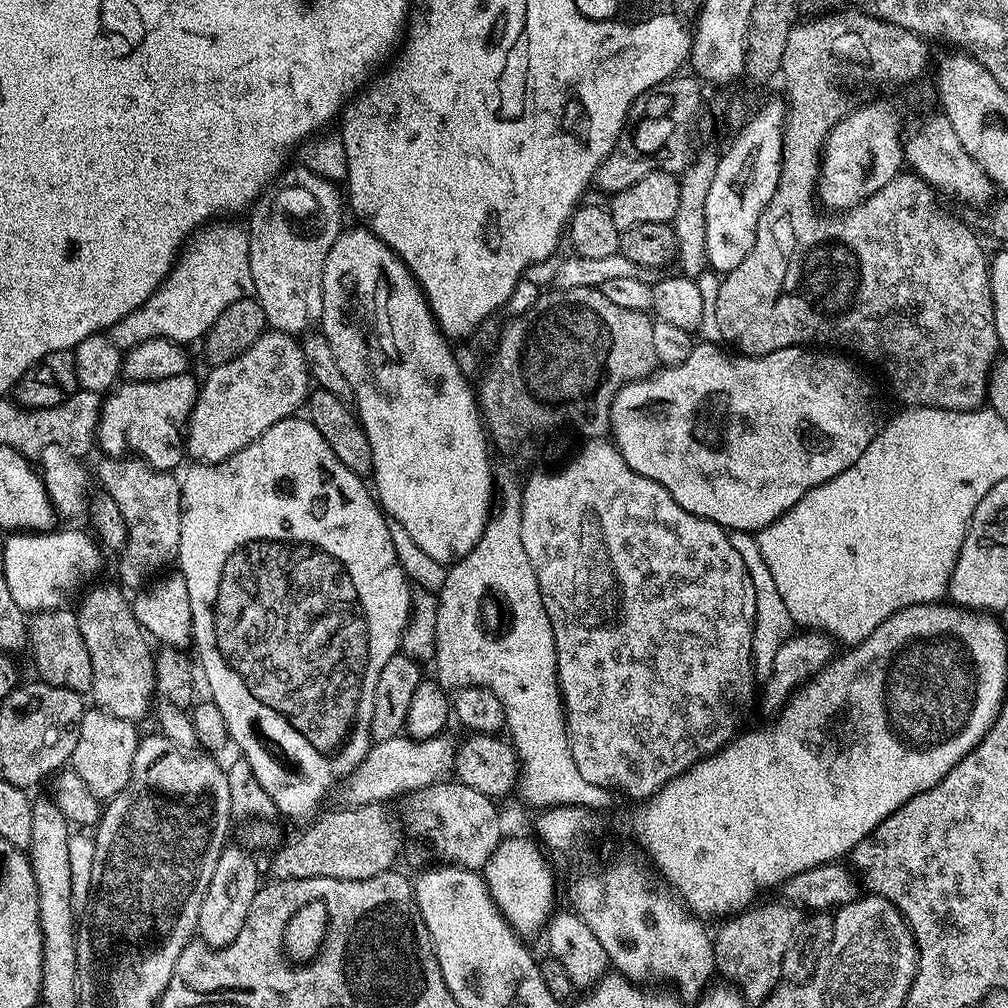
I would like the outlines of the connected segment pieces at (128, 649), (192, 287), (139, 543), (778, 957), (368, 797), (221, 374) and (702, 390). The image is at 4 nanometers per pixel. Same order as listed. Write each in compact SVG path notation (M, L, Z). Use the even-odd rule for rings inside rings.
M115 583L113 584L114 585L104 584L101 586L101 588L94 588L95 586L89 587L87 591L83 593L82 599L84 598L84 601L81 602L80 608L77 607L75 609L75 614L78 618L78 630L82 630L82 642L86 642L86 650L90 650L90 662L94 666L94 682L92 683L92 691L90 693L90 696L91 699L96 699L93 700L95 707L103 708L105 712L114 714L123 720L140 722L140 719L142 719L143 716L147 714L147 712L149 715L150 707L152 704L152 701L150 702L150 694L153 695L155 683L154 652L153 649L148 649L148 644L150 645L149 637L146 635L144 629L140 627L139 622L136 621L136 615L132 613L132 606L129 597L127 595L124 597L123 594L125 595L125 593L121 591L121 589L117 587Z
M220 222L201 231L183 249L159 290L138 310L126 314L122 322L110 329L112 341L121 350L154 338L166 338L176 344L191 345L191 340L199 341L208 335L210 326L218 322L218 314L222 314L226 306L253 295L254 278L250 266L248 233L243 227L234 228L224 223L228 222Z
M105 457L98 466L101 484L127 524L127 545L120 553L119 583L138 590L154 575L171 567L180 554L181 492L173 473L158 471L138 458ZM172 563L172 565L170 565ZM128 587L128 588L127 588Z
M782 902L762 908L741 911L734 920L725 919L720 933L715 933L712 945L716 955L716 972L724 975L741 991L749 1005L763 1005L775 988L781 983L780 976L785 975L784 957L788 955L798 936L802 924L802 912L799 907Z
M401 734L389 740L377 740L360 767L347 781L348 796L353 805L379 804L392 802L395 796L415 794L422 788L441 783L444 776L453 771L458 753L457 741L452 741L448 734L441 734L429 740L413 740Z
M265 330L238 358L225 364L217 364L198 388L196 404L186 425L186 452L193 461L202 464L217 464L257 440L263 432L270 430L274 422L297 415L305 407L310 391L310 375L304 360L301 341L285 332Z
M700 342L693 347L690 358L686 362L661 367L651 376L642 376L631 384L624 385L612 400L612 414L610 417L611 439L616 449L622 454L626 466L642 478L650 478L658 482L690 514L698 518L706 518L726 530L746 531L758 534L763 528L769 528L790 506L794 506L810 490L830 482L838 474L850 470L858 458L874 442L882 427L880 412L876 409L876 400L872 397L872 388L864 381L864 376L847 360L844 354L837 354L832 350L813 350L808 346L797 346L795 348L783 348L774 350L765 356L746 356L733 354L731 351L723 352L721 345L716 342Z

